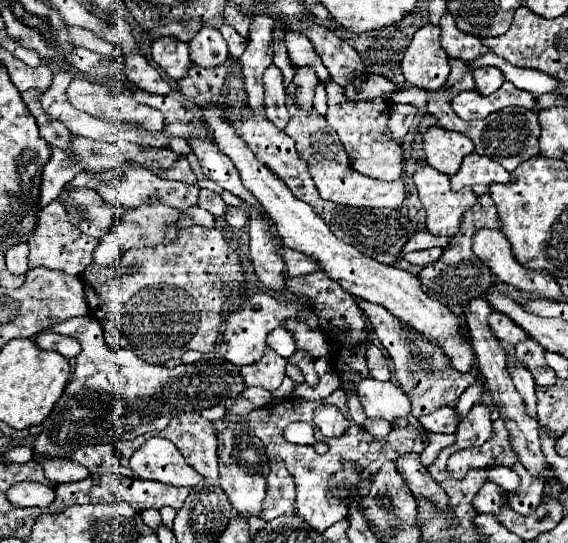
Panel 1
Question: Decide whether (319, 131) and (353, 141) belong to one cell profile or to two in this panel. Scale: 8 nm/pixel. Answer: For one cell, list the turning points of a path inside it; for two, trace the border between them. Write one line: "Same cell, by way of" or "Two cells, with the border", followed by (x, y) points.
Two cells, with the border (325, 116), (328, 125), (338, 134), (350, 158), (352, 167), (358, 173), (372, 179), (387, 182), (404, 177)

